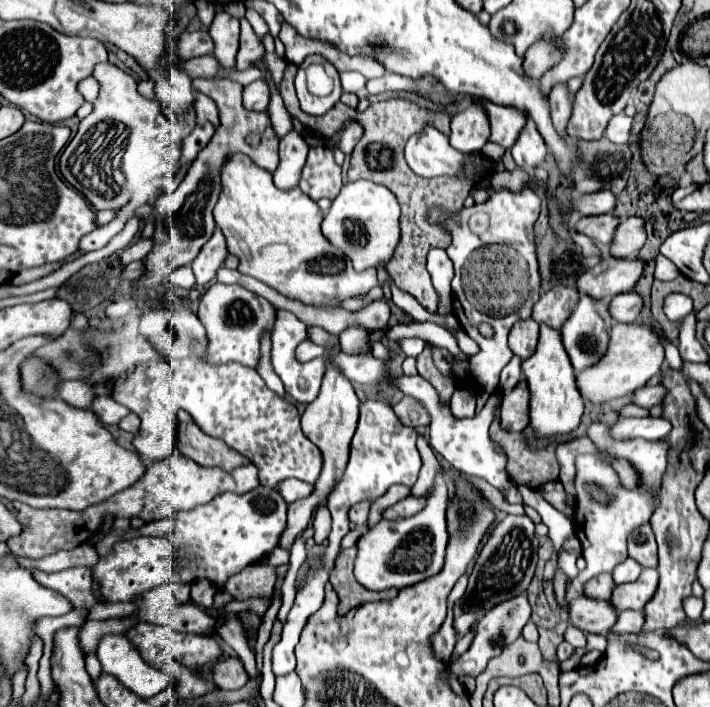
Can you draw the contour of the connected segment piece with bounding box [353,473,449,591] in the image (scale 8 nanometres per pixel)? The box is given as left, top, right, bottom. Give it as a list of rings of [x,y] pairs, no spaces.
[[[447,473],[435,477],[435,491],[427,501],[427,507],[407,519],[387,521],[381,519],[377,525],[367,529],[357,539],[357,557],[355,557],[355,579],[371,591],[383,591],[389,587],[409,587],[427,577],[437,575],[445,563],[445,547],[449,541],[447,533]]]

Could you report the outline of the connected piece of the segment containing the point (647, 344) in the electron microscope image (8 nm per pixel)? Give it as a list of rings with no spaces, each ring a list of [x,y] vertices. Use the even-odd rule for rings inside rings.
[[[615,323],[609,331],[607,355],[603,355],[595,365],[591,365],[591,369],[577,373],[577,389],[581,397],[593,405],[619,399],[619,397],[635,393],[653,375],[657,375],[661,371],[663,361],[665,361],[663,347],[649,325]]]

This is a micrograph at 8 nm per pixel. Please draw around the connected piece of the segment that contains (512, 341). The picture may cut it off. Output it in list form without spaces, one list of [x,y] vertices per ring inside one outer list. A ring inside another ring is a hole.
[[[533,319],[517,321],[509,333],[509,349],[513,355],[527,359],[535,353],[535,345],[539,339],[539,325]]]

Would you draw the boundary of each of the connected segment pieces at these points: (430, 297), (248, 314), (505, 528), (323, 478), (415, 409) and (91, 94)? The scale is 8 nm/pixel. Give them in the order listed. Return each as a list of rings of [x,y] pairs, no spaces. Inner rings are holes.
[[[287,63],[279,91],[281,91],[281,97],[285,101],[287,111],[295,119],[299,119],[307,129],[311,129],[313,133],[317,133],[323,139],[329,139],[347,121],[357,121],[359,125],[363,125],[363,137],[359,139],[359,143],[355,145],[355,149],[351,153],[351,167],[349,167],[347,177],[349,177],[349,181],[369,179],[373,183],[381,183],[397,197],[397,201],[401,205],[401,241],[395,249],[395,257],[387,265],[387,271],[401,291],[411,293],[421,303],[421,307],[425,307],[427,311],[435,311],[439,305],[439,295],[431,285],[431,277],[425,269],[425,259],[427,259],[429,249],[433,249],[433,247],[445,247],[447,249],[447,245],[451,245],[451,233],[443,225],[431,225],[427,219],[427,211],[431,207],[441,207],[445,211],[459,211],[473,185],[465,177],[439,177],[439,179],[423,181],[423,177],[415,175],[409,169],[409,165],[403,157],[403,149],[405,149],[407,139],[411,135],[419,133],[427,124],[437,127],[439,131],[449,136],[451,117],[447,113],[435,113],[433,115],[431,111],[419,109],[415,103],[405,101],[405,99],[379,101],[379,103],[373,103],[363,113],[359,113],[357,109],[351,109],[349,105],[343,105],[339,101],[325,115],[311,117],[299,109],[295,87],[293,87],[295,73],[297,73],[297,65]]]
[[[215,283],[201,295],[197,317],[209,335],[207,359],[211,363],[221,365],[227,361],[237,361],[245,367],[257,367],[261,359],[261,335],[265,331],[271,333],[275,325],[275,307],[241,285]]]
[[[507,515],[489,531],[489,537],[481,547],[469,575],[467,591],[453,605],[453,629],[457,633],[457,639],[461,639],[469,627],[487,613],[487,609],[505,599],[521,595],[529,587],[535,573],[535,545],[539,551],[535,525],[527,515]]]
[[[335,367],[327,369],[319,397],[313,403],[309,403],[305,413],[301,415],[301,427],[303,427],[305,435],[319,447],[319,451],[323,455],[323,469],[321,469],[319,479],[313,485],[313,493],[305,499],[289,503],[287,529],[283,531],[281,543],[279,543],[281,547],[291,547],[291,541],[295,541],[295,537],[305,531],[315,509],[325,503],[327,493],[331,493],[331,489],[335,487],[335,481],[339,481],[339,477],[343,475],[343,469],[345,469],[347,457],[349,457],[349,445],[351,445],[351,439],[357,429],[357,417],[359,417],[359,399],[355,395],[351,383],[343,377],[343,373],[339,369],[335,369]]]
[[[407,395],[393,407],[393,411],[403,421],[403,425],[409,425],[409,427],[427,427],[431,423],[431,417],[427,417],[427,411],[423,409],[423,405],[419,405],[413,397],[407,397]]]
[[[91,75],[91,77],[85,77],[83,81],[79,81],[77,89],[79,89],[79,93],[83,95],[83,99],[91,103],[91,101],[97,97],[97,93],[99,93],[99,83],[97,83],[95,77]]]

